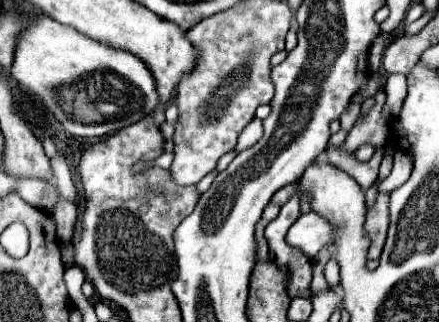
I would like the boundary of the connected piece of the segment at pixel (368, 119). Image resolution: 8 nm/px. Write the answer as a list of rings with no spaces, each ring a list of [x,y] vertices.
[[[379,90],[375,94],[375,104],[369,108],[369,112],[361,118],[357,118],[357,122],[353,124],[353,128],[349,130],[349,136],[345,138],[343,146],[349,152],[355,152],[357,146],[371,142],[375,146],[385,145],[389,134],[389,125],[386,120],[381,118],[381,106],[385,102],[385,94]]]

